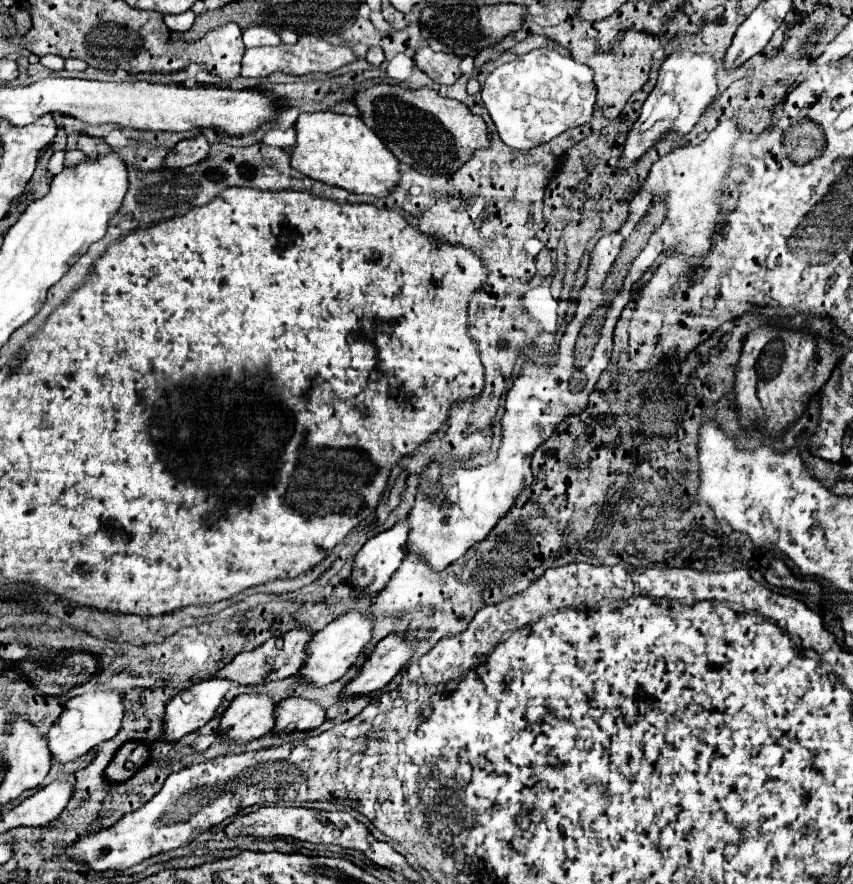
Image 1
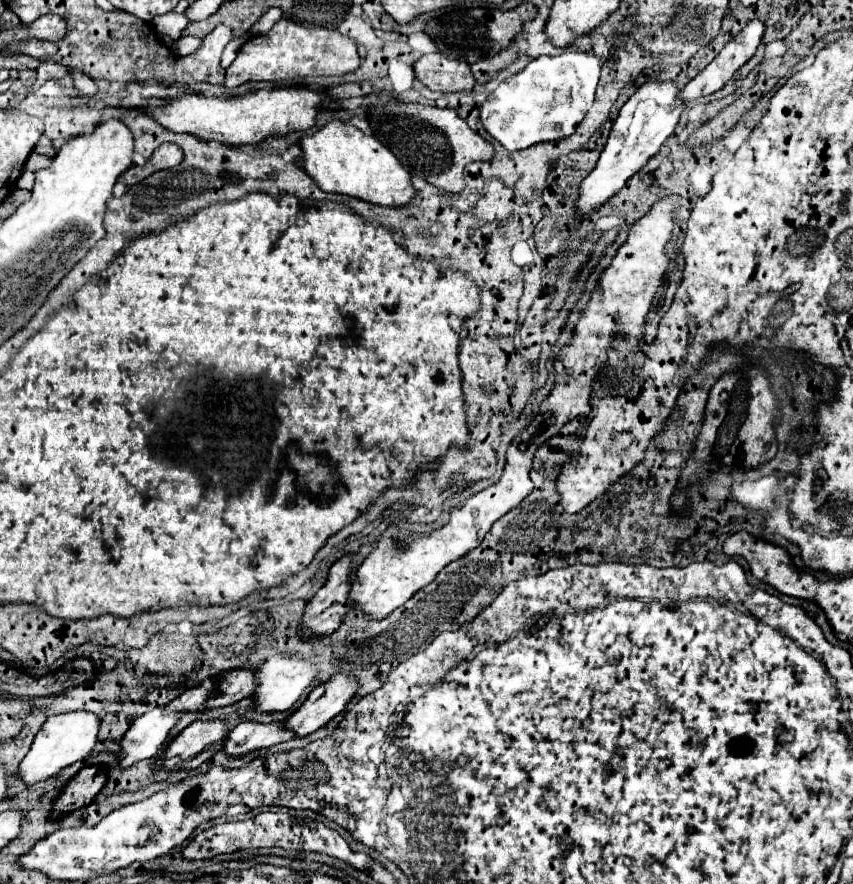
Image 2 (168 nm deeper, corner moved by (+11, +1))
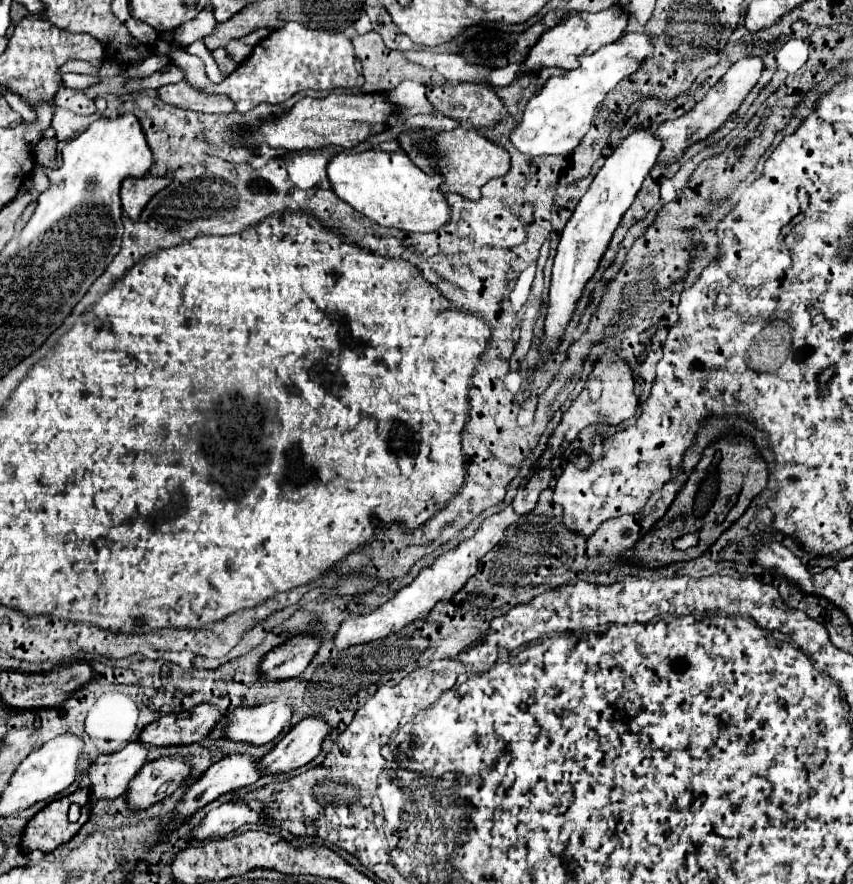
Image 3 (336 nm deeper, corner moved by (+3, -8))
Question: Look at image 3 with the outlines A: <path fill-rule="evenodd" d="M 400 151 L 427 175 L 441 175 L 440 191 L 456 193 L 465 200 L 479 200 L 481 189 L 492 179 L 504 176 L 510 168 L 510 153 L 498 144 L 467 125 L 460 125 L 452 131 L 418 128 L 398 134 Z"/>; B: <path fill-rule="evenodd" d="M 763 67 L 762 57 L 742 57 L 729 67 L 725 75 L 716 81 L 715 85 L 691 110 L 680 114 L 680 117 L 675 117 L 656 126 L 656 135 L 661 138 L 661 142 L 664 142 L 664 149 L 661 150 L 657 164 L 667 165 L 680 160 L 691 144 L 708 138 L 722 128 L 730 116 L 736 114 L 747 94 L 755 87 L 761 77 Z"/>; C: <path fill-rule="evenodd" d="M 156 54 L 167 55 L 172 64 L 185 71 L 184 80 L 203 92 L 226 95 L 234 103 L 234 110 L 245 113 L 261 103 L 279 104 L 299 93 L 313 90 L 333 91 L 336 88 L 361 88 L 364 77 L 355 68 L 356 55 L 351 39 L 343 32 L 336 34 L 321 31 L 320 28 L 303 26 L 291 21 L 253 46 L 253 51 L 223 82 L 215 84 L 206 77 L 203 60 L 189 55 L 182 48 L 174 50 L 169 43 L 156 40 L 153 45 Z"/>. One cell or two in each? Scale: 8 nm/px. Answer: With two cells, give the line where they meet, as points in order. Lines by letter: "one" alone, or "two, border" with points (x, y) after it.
A: one
B: one
C: one

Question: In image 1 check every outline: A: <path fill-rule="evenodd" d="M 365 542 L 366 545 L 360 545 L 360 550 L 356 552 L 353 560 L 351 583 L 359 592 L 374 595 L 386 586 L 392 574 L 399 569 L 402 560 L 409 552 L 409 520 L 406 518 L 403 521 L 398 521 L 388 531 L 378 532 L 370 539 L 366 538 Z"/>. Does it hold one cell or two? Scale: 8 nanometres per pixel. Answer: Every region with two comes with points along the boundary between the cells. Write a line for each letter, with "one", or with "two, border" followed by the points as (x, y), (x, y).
A: one

